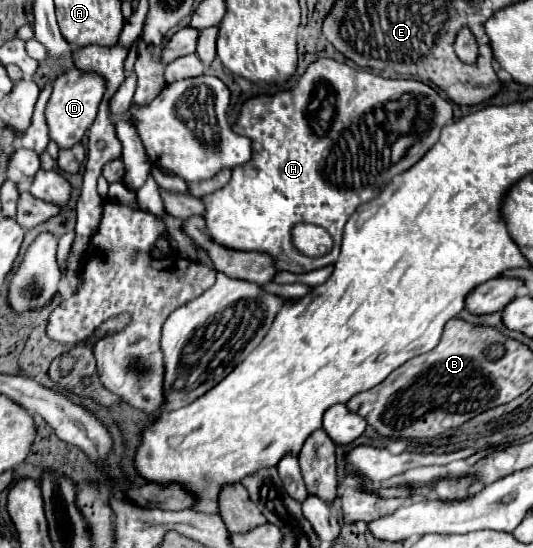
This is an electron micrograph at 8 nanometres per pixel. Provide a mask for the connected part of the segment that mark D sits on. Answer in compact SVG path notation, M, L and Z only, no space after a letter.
M71 68L55 80L53 94L47 102L45 116L49 126L49 136L59 144L59 148L69 148L77 144L91 122L97 116L97 108L105 96L105 80L95 72L81 72L79 68Z

